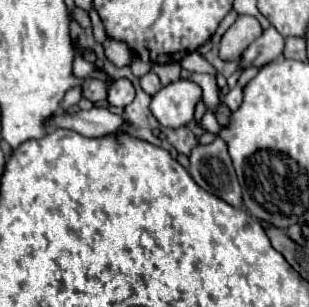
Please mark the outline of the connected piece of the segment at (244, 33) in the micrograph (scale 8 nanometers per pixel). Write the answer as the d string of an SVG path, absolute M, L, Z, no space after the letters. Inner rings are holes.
M238 16L236 22L224 32L218 44L218 54L222 60L236 60L242 52L262 34L262 26L252 16Z

